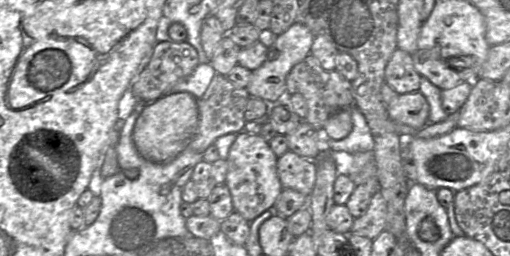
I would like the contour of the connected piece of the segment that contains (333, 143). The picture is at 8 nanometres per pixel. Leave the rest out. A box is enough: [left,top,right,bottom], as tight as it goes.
[324,106,374,155]

